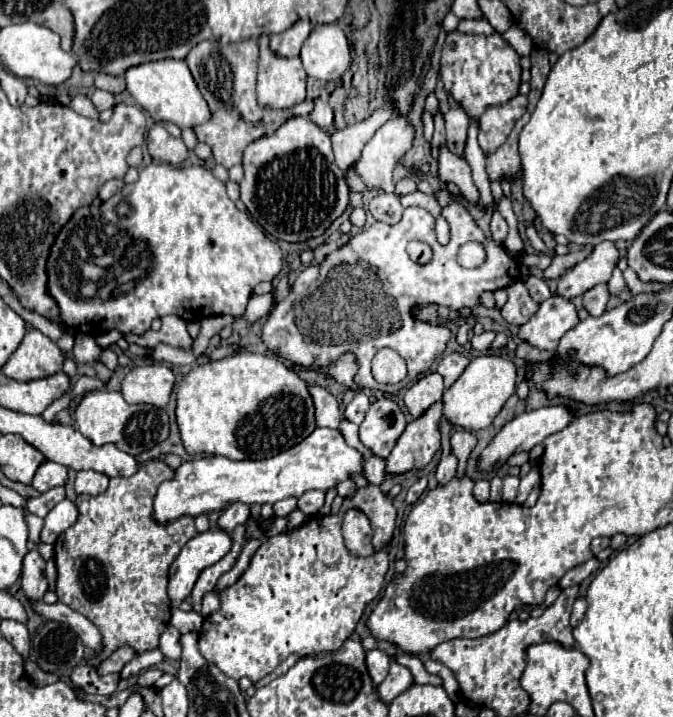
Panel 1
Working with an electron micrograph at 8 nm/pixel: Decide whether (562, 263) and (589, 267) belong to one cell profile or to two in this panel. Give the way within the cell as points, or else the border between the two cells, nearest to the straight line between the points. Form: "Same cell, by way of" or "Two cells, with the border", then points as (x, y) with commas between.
Two cells, with the border (558, 280), (570, 268), (573, 268), (584, 258), (587, 258), (593, 247)

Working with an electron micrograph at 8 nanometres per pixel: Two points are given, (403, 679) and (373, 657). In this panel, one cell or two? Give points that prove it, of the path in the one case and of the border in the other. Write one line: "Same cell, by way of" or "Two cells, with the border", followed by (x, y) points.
Two cells, with the border (377, 685), (380, 685), (388, 677), (391, 662)

